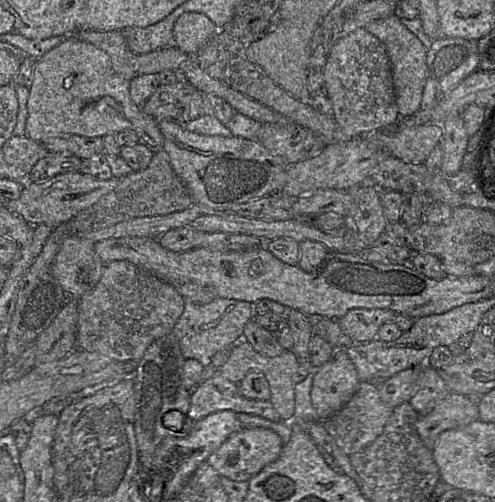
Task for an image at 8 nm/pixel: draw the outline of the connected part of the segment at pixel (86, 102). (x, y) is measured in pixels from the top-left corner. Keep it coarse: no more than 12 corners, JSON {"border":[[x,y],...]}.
{"border":[[71,36],[35,61],[25,136],[133,130],[158,120],[132,101],[105,51]]}

